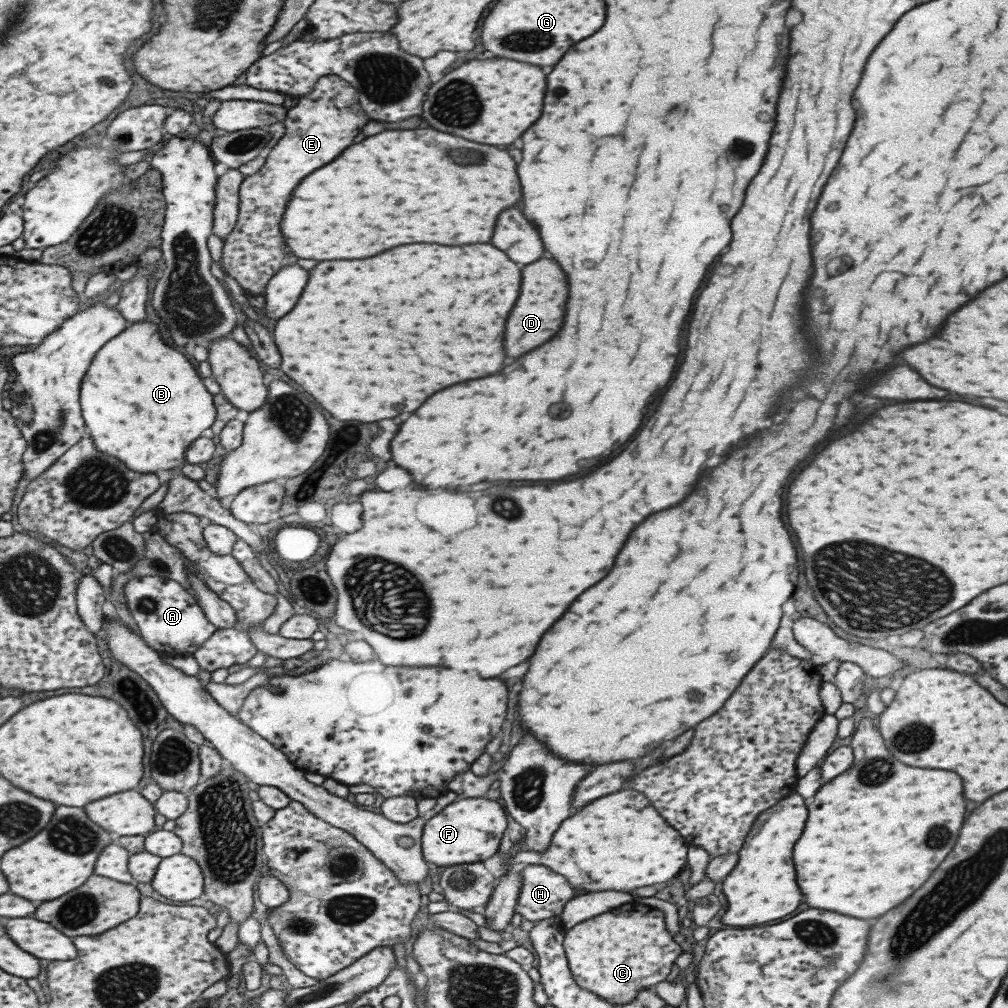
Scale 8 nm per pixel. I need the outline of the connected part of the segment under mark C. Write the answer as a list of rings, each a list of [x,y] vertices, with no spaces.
[[[623,904],[568,928],[561,939],[575,984],[615,1006],[633,1000],[641,988],[663,981],[682,951],[665,929],[663,917],[661,910],[649,906]]]

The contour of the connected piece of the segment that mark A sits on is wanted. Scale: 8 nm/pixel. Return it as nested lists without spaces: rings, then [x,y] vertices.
[[[131,575],[123,586],[127,610],[149,648],[165,657],[192,657],[216,629],[209,624],[190,592],[177,582],[156,576]]]

